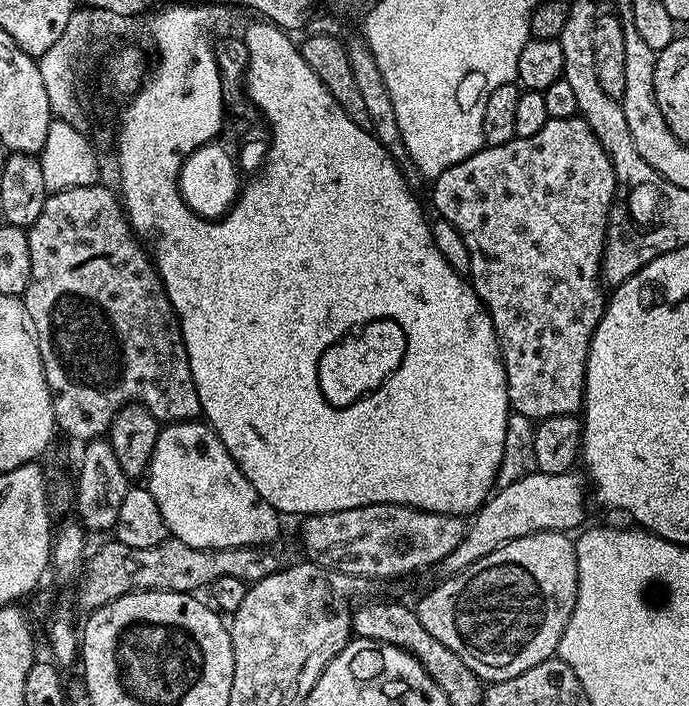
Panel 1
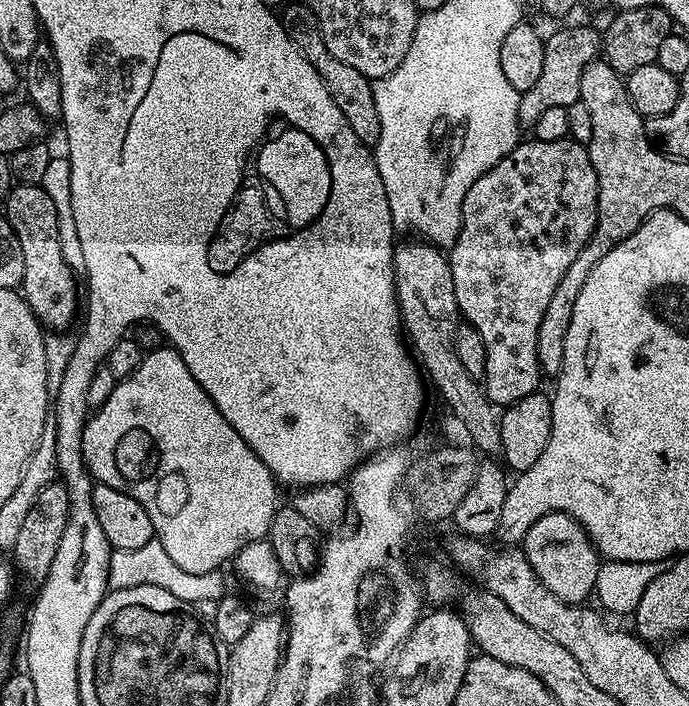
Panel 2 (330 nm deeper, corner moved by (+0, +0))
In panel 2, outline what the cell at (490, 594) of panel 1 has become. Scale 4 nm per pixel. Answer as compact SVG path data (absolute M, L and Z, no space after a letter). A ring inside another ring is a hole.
M551 512L538 518L538 522L528 527L524 535L522 551L540 582L567 604L584 604L587 596L593 595L602 557L584 532L583 526L572 516Z

